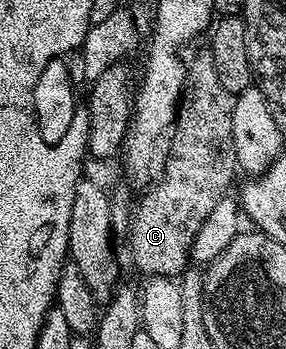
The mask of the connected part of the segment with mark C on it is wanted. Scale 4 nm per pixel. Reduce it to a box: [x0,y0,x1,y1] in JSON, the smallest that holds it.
[131,54,237,277]

